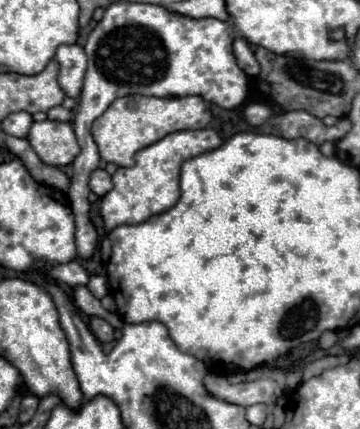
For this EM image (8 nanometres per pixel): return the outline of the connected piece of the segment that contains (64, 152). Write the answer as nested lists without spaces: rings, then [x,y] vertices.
[[[40,121],[30,127],[30,133],[26,137],[36,151],[36,155],[54,167],[64,167],[74,161],[74,157],[80,153],[74,129],[70,123],[58,123],[58,121]]]

